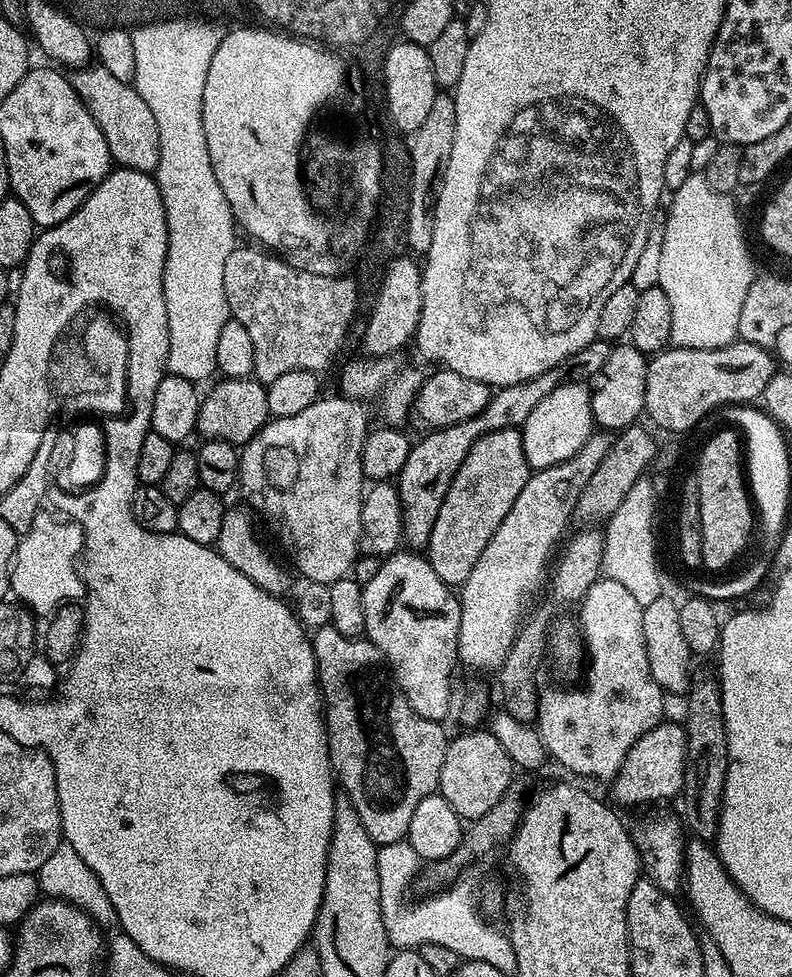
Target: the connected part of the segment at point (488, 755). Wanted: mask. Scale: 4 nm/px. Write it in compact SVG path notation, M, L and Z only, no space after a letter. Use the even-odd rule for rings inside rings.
M464 730L461 733L461 736L453 735L448 741L446 758L442 758L438 794L454 806L461 821L471 822L482 818L507 793L514 781L514 765L510 754L502 750L502 742L494 738L492 731Z

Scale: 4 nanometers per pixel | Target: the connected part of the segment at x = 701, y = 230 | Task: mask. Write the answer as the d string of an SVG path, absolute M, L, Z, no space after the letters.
M693 174L678 186L676 192L671 193L672 205L667 205L666 211L666 238L662 238L662 263L658 278L660 279L659 288L670 298L670 341L677 348L721 348L731 344L738 336L738 318L742 318L742 302L746 302L746 290L750 290L754 279L752 272L752 260L748 257L748 244L744 241L744 232L740 229L738 209L733 204L733 197L723 192L710 190L710 182L706 182L703 174Z

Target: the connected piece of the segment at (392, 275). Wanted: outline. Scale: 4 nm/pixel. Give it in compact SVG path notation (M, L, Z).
M400 254L391 261L388 273L380 284L380 293L376 296L376 309L364 328L364 348L369 352L367 355L388 356L396 352L404 343L411 341L416 335L418 318L422 310L422 275L421 265L411 255Z

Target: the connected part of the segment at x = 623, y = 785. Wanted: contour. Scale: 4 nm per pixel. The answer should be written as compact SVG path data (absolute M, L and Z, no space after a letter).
M661 722L654 726L654 730L642 734L642 738L638 738L638 742L634 742L634 746L626 754L618 774L610 782L617 805L625 804L632 808L635 804L652 804L655 800L675 801L679 797L684 788L688 743L683 723L668 723Z

